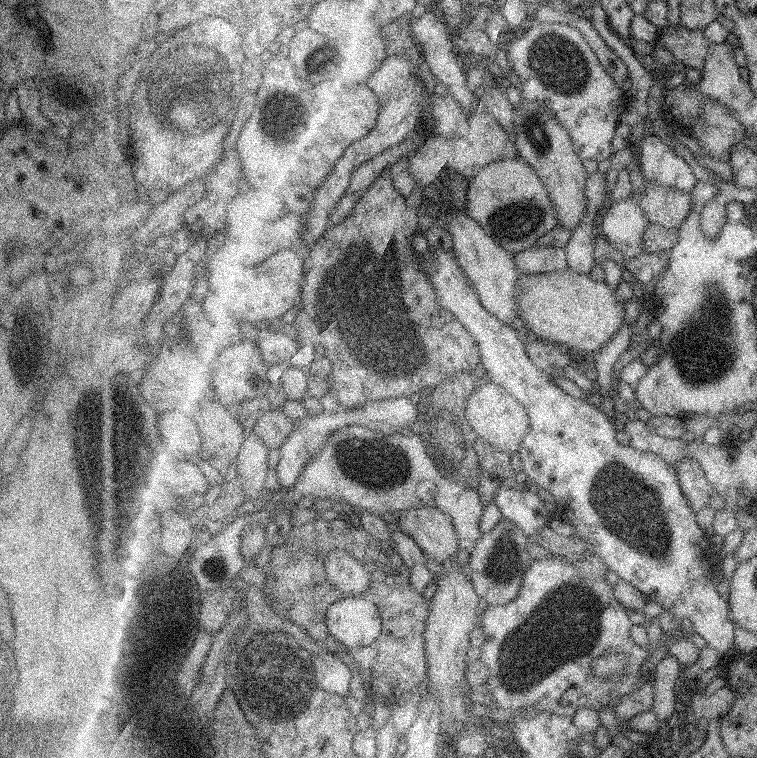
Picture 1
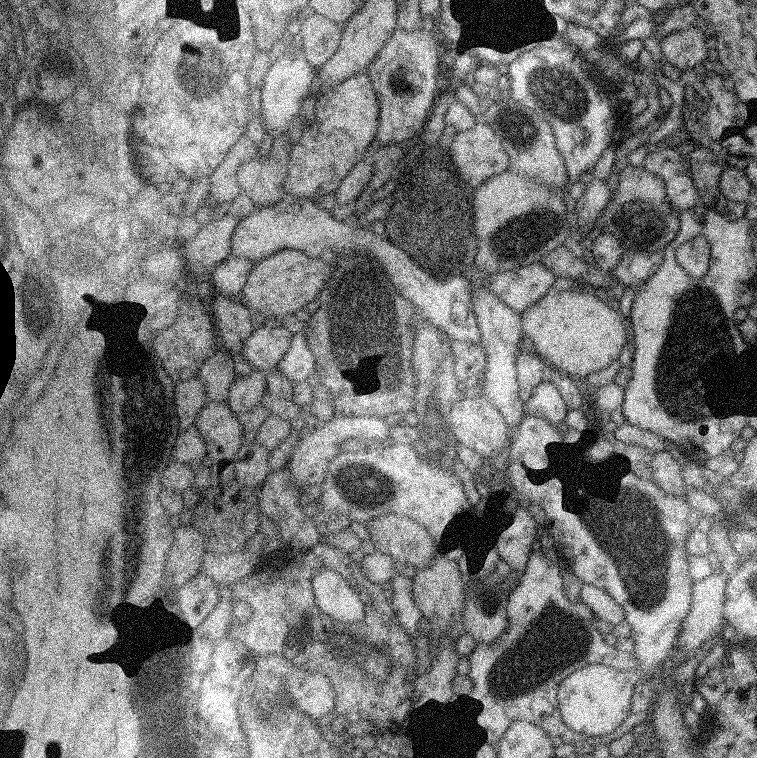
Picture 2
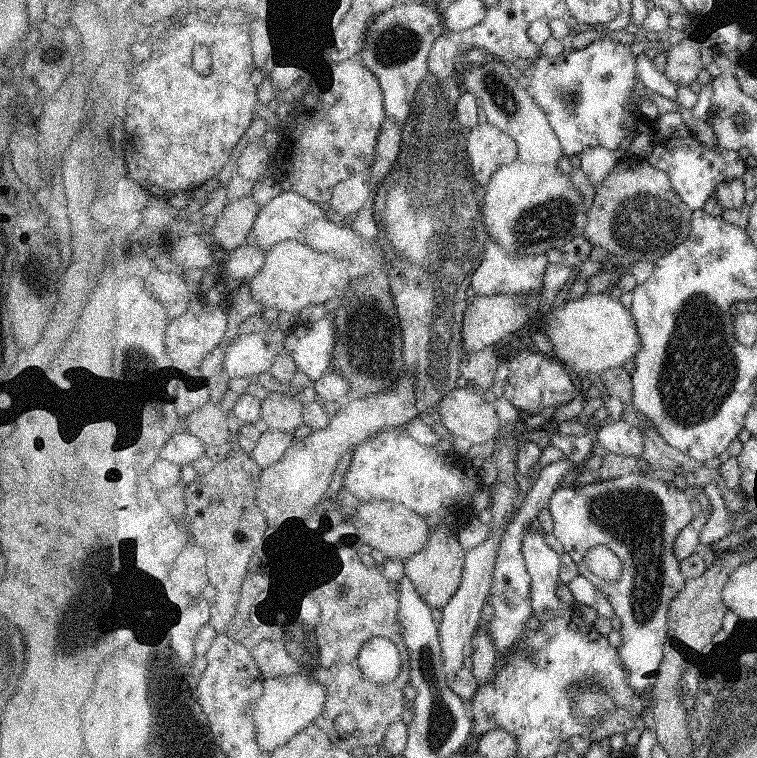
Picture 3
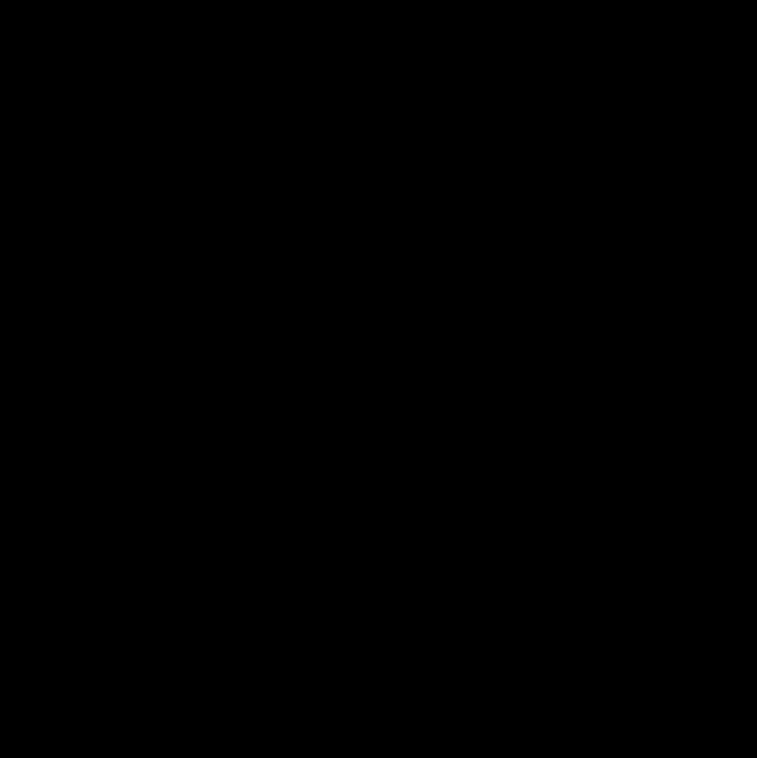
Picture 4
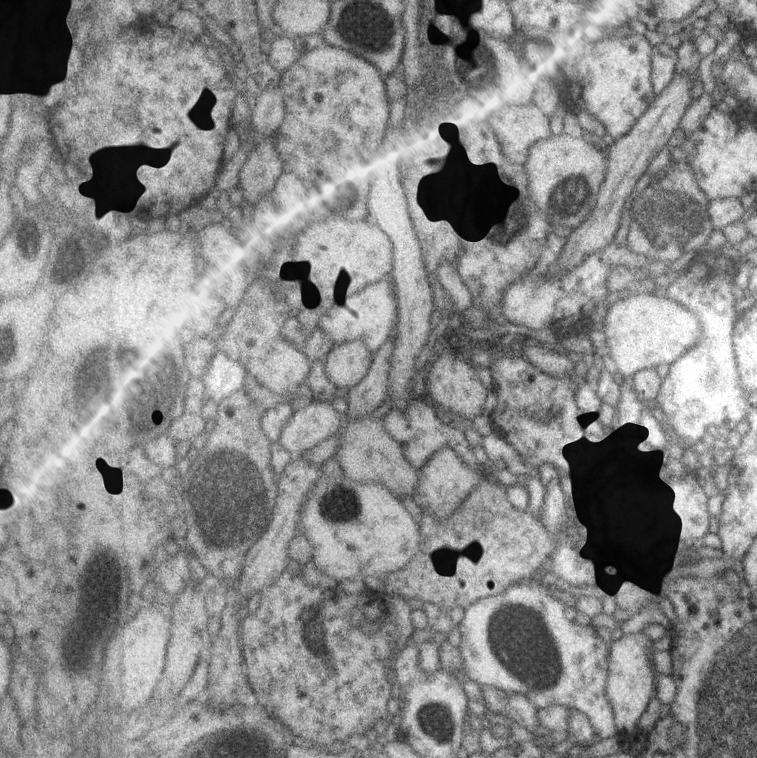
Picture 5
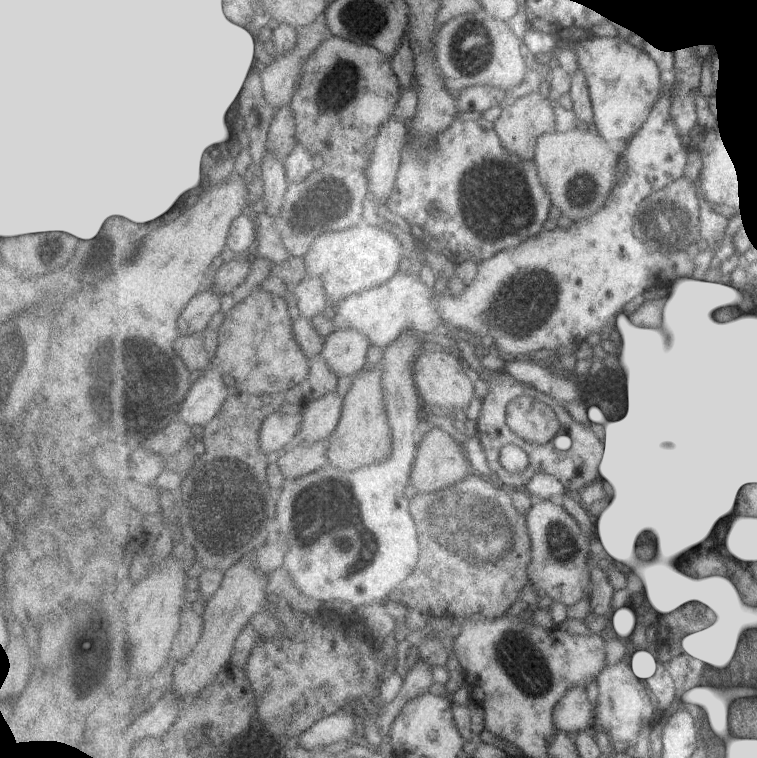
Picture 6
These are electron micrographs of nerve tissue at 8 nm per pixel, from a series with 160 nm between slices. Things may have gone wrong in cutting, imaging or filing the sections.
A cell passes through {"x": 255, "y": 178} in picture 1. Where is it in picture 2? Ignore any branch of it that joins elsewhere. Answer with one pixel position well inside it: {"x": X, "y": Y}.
{"x": 290, "y": 81}

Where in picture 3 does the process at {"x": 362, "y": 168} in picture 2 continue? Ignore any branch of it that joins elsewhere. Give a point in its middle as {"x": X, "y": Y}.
{"x": 353, "y": 194}

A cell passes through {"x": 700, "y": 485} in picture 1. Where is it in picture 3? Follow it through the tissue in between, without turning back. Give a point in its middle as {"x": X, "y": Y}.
{"x": 659, "y": 455}

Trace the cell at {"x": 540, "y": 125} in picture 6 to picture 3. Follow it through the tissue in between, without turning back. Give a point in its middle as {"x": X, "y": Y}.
{"x": 489, "y": 149}

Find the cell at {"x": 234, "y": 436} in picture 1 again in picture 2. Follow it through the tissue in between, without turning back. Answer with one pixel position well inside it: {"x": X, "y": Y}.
{"x": 226, "y": 437}

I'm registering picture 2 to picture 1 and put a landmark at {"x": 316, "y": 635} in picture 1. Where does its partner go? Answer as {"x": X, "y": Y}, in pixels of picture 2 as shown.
{"x": 306, "y": 657}

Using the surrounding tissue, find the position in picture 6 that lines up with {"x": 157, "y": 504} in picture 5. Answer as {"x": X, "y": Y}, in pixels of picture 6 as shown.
{"x": 151, "y": 509}

